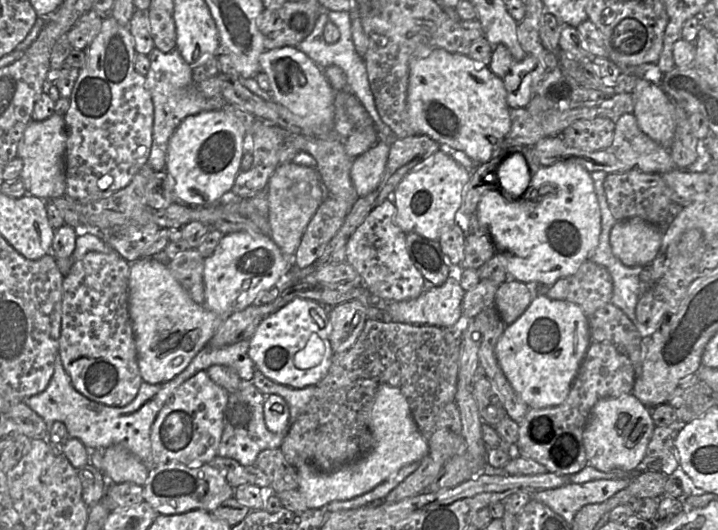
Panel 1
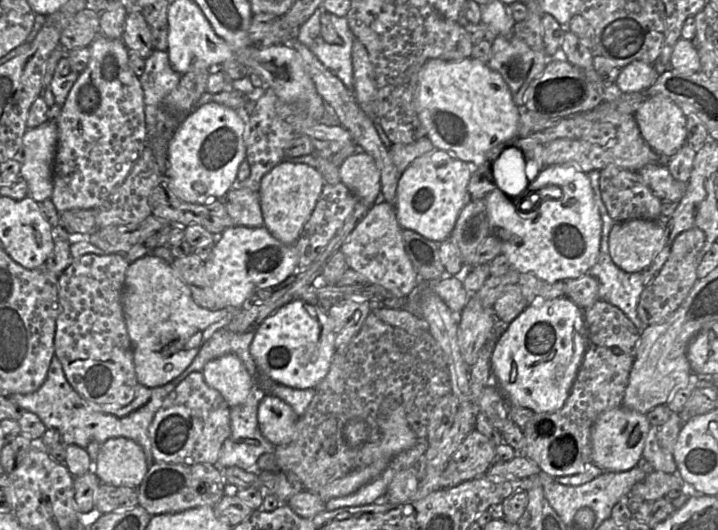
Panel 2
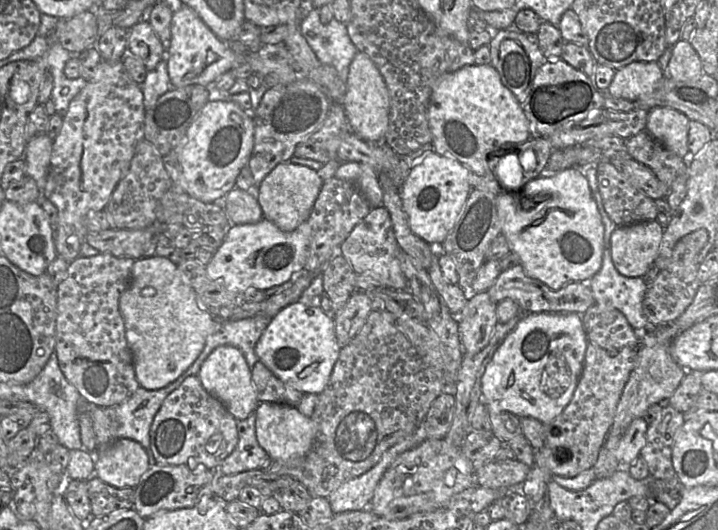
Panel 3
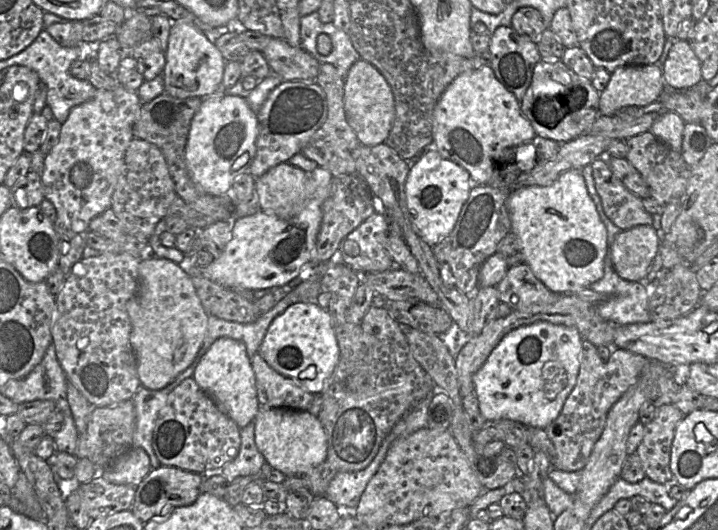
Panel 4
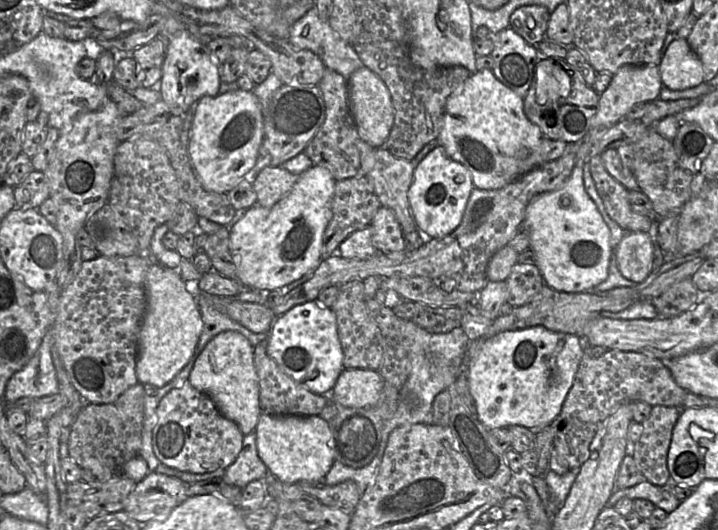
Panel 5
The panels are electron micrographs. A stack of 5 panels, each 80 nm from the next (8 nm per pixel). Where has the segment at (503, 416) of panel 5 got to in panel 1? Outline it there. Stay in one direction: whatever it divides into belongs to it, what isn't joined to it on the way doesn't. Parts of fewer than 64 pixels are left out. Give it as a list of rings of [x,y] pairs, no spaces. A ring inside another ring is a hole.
[[[536,295],[522,316],[506,327],[495,354],[522,401],[530,408],[544,409],[557,407],[567,399],[591,343],[588,316],[578,305]]]

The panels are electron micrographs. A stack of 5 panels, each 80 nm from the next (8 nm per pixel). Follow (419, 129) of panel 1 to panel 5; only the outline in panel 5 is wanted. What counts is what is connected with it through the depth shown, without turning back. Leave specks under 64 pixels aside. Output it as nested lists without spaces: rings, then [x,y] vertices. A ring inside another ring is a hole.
[[[491,69],[471,74],[447,99],[444,121],[436,141],[444,147],[447,155],[464,165],[471,173],[474,187],[483,190],[501,189],[542,163],[540,128],[525,115],[523,99],[501,83]]]

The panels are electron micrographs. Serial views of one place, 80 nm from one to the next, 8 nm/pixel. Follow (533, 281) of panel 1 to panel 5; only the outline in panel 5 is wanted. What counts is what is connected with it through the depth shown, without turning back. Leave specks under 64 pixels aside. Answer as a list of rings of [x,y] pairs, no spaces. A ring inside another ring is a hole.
[[[574,166],[561,189],[535,196],[526,207],[524,223],[529,230],[530,249],[535,256],[535,265],[546,285],[559,292],[580,293],[587,292],[606,280],[611,258],[610,230],[585,190],[581,167]]]

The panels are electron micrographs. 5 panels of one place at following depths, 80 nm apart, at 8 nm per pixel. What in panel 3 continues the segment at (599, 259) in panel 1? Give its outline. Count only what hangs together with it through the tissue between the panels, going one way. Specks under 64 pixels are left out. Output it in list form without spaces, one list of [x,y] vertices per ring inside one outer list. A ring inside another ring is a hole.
[[[589,165],[587,167],[581,167],[583,169],[583,172],[588,180],[589,187],[591,189],[591,193],[597,203],[597,208],[600,212],[602,222],[604,224],[604,249],[603,249],[603,255],[602,255],[602,265],[600,270],[588,281],[588,286],[593,292],[596,304],[598,305],[604,305],[607,307],[614,308],[618,311],[620,311],[627,319],[631,327],[636,330],[636,331],[645,331],[646,330],[651,330],[651,327],[656,327],[656,326],[650,326],[649,322],[647,321],[644,313],[643,313],[643,299],[646,293],[646,290],[648,286],[644,283],[643,278],[641,277],[625,277],[622,276],[614,267],[614,264],[612,262],[612,257],[611,257],[611,251],[610,251],[610,237],[612,232],[617,228],[618,226],[609,218],[607,215],[603,203],[602,203],[602,198],[601,194],[598,189],[597,185],[597,170],[595,165]]]

